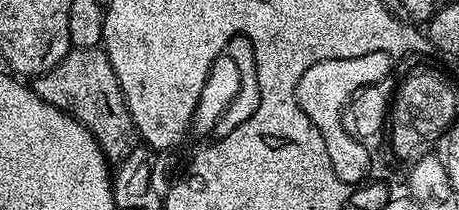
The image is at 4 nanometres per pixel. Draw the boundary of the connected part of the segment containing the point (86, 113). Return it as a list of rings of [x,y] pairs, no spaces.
[[[103,48],[69,50],[54,68],[35,75],[34,89],[38,97],[46,100],[46,104],[54,104],[54,108],[66,112],[71,118],[77,118],[94,136],[94,140],[98,140],[109,163],[124,162],[126,156],[134,152],[138,144],[136,125],[130,116],[130,108],[126,108],[118,76],[114,76],[114,68]]]

